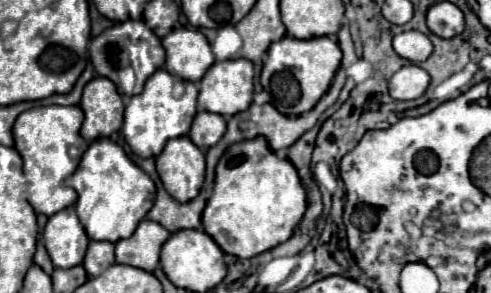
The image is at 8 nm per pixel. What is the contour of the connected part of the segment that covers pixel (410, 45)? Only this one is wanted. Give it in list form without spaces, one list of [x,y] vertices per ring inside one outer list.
[[[404,31],[394,37],[394,51],[400,57],[414,61],[414,63],[426,61],[430,57],[432,49],[434,49],[432,41],[428,39],[428,35],[420,33],[420,31]]]

